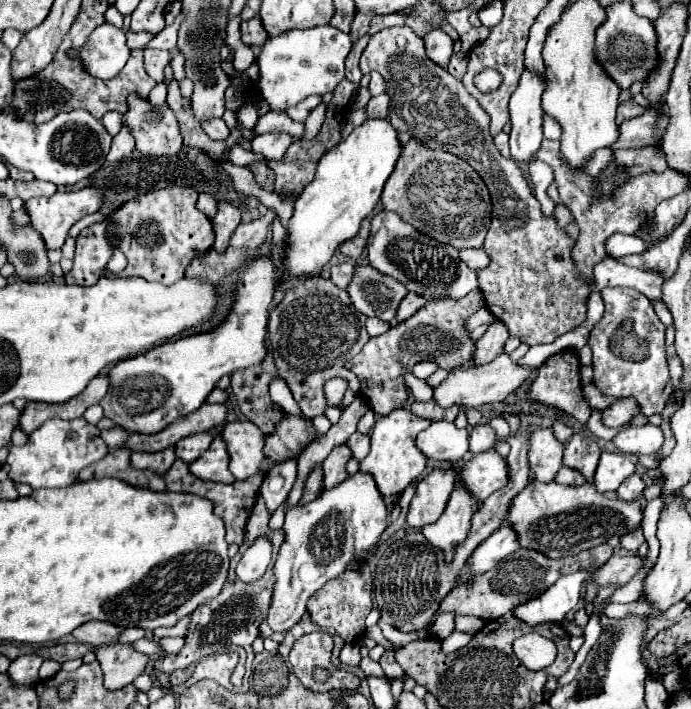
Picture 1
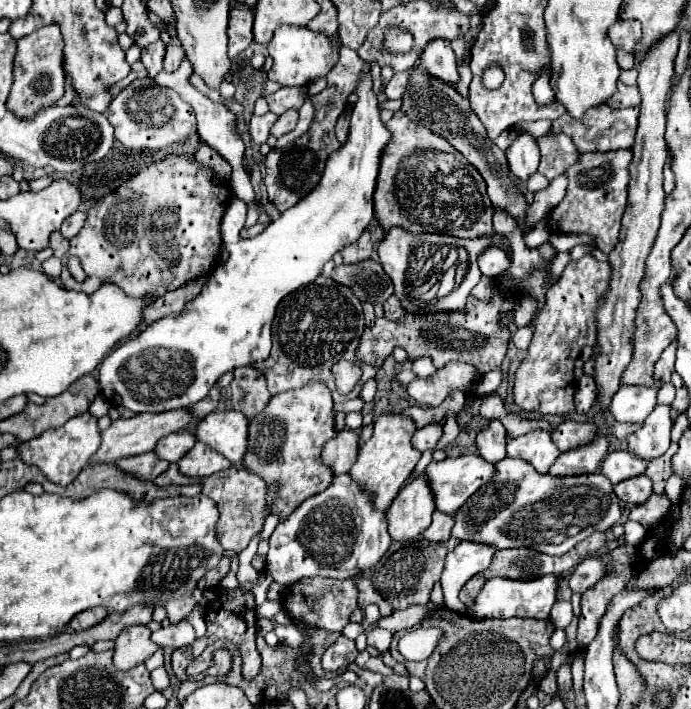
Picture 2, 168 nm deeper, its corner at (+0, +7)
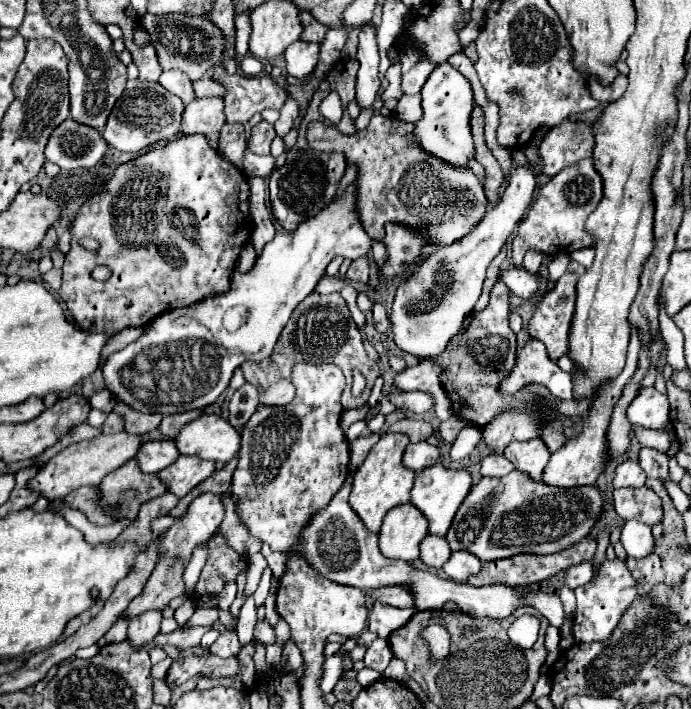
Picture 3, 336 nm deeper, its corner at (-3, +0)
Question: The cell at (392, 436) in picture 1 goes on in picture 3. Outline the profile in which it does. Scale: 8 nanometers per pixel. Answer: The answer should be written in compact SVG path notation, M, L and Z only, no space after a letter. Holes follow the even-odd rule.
M382 434L378 444L370 450L364 464L354 474L354 484L350 492L350 506L358 512L362 522L368 530L378 532L382 526L382 518L386 512L398 504L404 504L410 500L410 490L414 484L414 470L406 468L402 464L402 456L406 446L410 444L410 438L406 434Z

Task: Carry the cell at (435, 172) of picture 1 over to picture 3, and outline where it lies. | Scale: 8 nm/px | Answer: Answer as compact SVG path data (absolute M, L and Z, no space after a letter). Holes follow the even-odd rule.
M374 112L370 124L352 136L340 134L330 124L312 122L308 126L306 138L308 138L310 148L314 148L314 150L342 152L348 162L358 164L358 182L356 184L360 184L360 218L364 220L364 228L372 240L382 242L384 226L388 222L394 222L394 224L408 226L414 232L422 234L432 246L446 246L446 244L452 244L452 242L464 238L466 234L470 234L484 218L486 206L488 206L488 200L484 196L484 186L480 184L480 180L474 176L474 172L470 168L452 166L452 164L440 160L438 156L422 150L420 144L416 144L412 130L414 130L414 124L396 120L396 116L384 118L382 114Z

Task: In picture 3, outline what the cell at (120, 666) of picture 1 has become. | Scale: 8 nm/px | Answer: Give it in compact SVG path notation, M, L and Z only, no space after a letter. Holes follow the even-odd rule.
M144 612L144 616L138 616L136 620L130 620L128 626L128 642L134 648L144 648L146 644L154 642L156 634L160 632L160 612Z

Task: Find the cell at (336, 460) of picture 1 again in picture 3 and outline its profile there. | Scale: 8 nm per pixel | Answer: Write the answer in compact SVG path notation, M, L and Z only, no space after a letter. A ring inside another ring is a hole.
M364 434L350 442L350 472L354 472L364 462L364 458L368 456L370 448L378 442L378 438L380 434Z

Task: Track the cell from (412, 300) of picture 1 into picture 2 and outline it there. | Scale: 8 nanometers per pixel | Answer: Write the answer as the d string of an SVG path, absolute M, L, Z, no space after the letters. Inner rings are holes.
M393 295L393 297L389 297L385 303L383 303L383 309L385 309L385 319L389 319L389 321L399 321L403 315L405 315L405 311L403 311L403 307L401 307L401 301Z

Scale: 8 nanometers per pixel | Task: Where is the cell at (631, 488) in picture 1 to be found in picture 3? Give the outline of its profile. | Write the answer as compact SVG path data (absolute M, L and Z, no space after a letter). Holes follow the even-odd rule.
M620 488L614 490L614 508L622 520L638 520L642 524L654 526L662 516L660 498L648 488Z

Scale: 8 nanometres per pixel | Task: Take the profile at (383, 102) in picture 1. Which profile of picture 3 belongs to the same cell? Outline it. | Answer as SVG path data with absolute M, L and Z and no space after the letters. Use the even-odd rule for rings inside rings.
M426 60L414 64L412 70L402 76L402 92L404 94L418 94L420 88L424 86L426 78L430 76L432 68L434 68L434 64L428 64Z

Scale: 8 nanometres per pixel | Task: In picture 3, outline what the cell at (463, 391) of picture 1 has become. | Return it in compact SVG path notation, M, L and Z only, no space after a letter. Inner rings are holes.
M400 392L392 396L392 402L396 408L418 416L424 416L434 408L434 398L426 392Z

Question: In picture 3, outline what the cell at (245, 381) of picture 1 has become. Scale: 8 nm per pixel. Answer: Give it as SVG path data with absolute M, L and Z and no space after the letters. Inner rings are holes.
M244 384L240 390L234 392L232 400L230 400L230 424L234 424L236 428L242 428L250 416L256 412L256 408L260 406L260 398L258 398L258 388L252 384Z

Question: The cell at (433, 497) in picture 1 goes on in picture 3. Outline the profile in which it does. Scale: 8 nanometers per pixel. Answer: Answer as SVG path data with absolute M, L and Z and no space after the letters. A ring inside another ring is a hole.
M406 502L392 508L380 528L380 550L388 558L398 558L404 562L418 560L420 542L428 536L426 516Z

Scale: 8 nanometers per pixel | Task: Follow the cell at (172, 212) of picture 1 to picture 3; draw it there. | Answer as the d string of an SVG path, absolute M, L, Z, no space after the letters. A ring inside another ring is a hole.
M194 134L194 136L180 136L176 138L174 142L166 144L164 148L154 148L150 152L146 152L144 156L138 156L136 160L130 160L126 164L120 164L110 180L110 184L106 184L106 190L96 194L92 200L88 200L82 210L78 212L78 216L74 218L72 222L72 244L70 244L70 252L66 254L66 262L64 262L64 276L62 276L62 286L58 290L60 298L66 302L68 310L72 312L72 318L76 320L76 324L84 330L90 330L90 332L108 332L110 336L120 332L122 328L126 326L140 326L140 324L146 324L154 318L158 318L162 312L166 310L172 310L172 308L180 308L180 306L190 306L206 296L212 296L212 294L218 294L218 292L224 292L228 290L228 280L230 280L230 274L236 266L236 260L238 260L238 254L240 254L240 248L242 244L248 240L248 194L250 194L250 188L248 188L248 182L246 182L246 176L236 168L232 166L230 162L226 162L216 150L212 150L206 142L204 136L200 134ZM86 208L92 212L90 216L86 216ZM82 238L92 238L100 244L98 250L94 250L94 262L100 266L108 266L112 270L112 276L106 280L106 282L98 282L90 276L90 272L86 272L86 248L82 248L80 240Z

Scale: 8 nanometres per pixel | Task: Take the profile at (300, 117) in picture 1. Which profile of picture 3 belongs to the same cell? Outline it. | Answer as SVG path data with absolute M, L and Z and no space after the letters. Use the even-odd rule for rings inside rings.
M216 66L212 78L222 82L226 88L224 96L224 114L226 122L246 124L252 114L262 112L266 108L280 110L286 102L286 90L278 86L272 78L258 76L242 76L242 74L226 74L224 68Z

